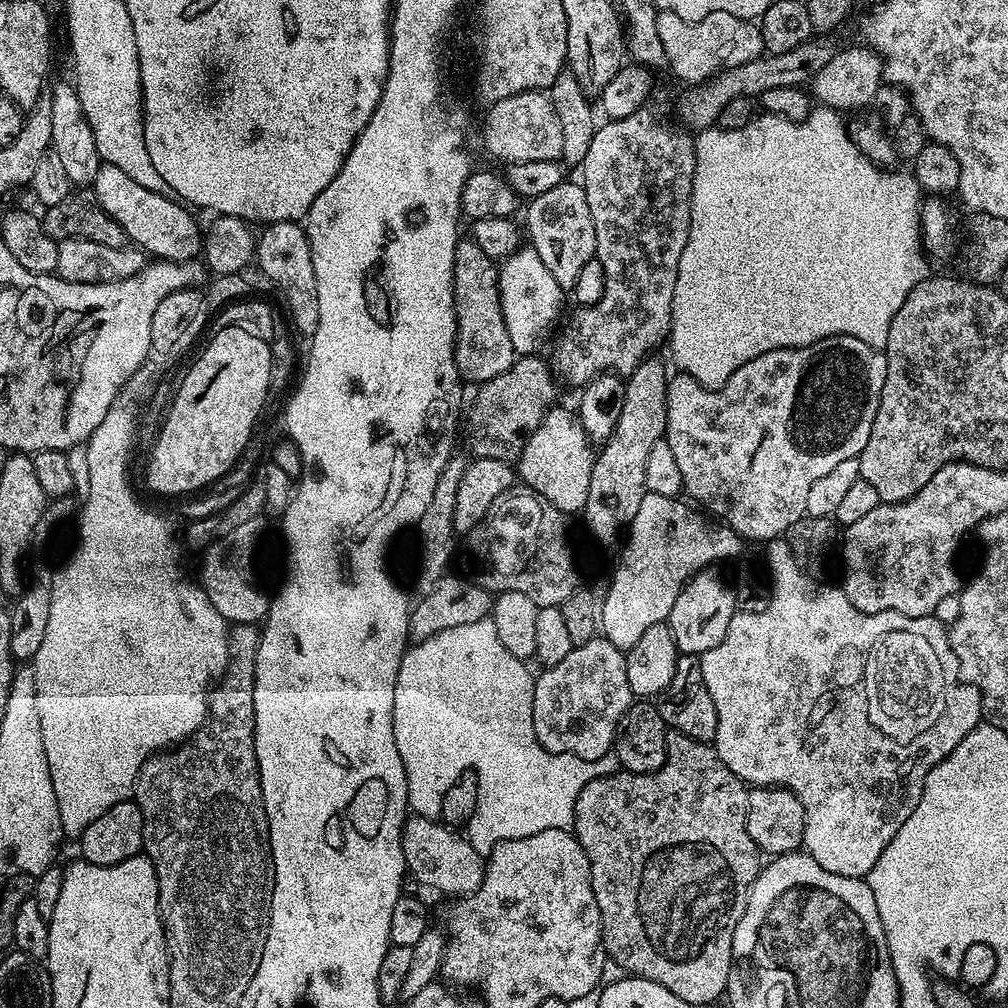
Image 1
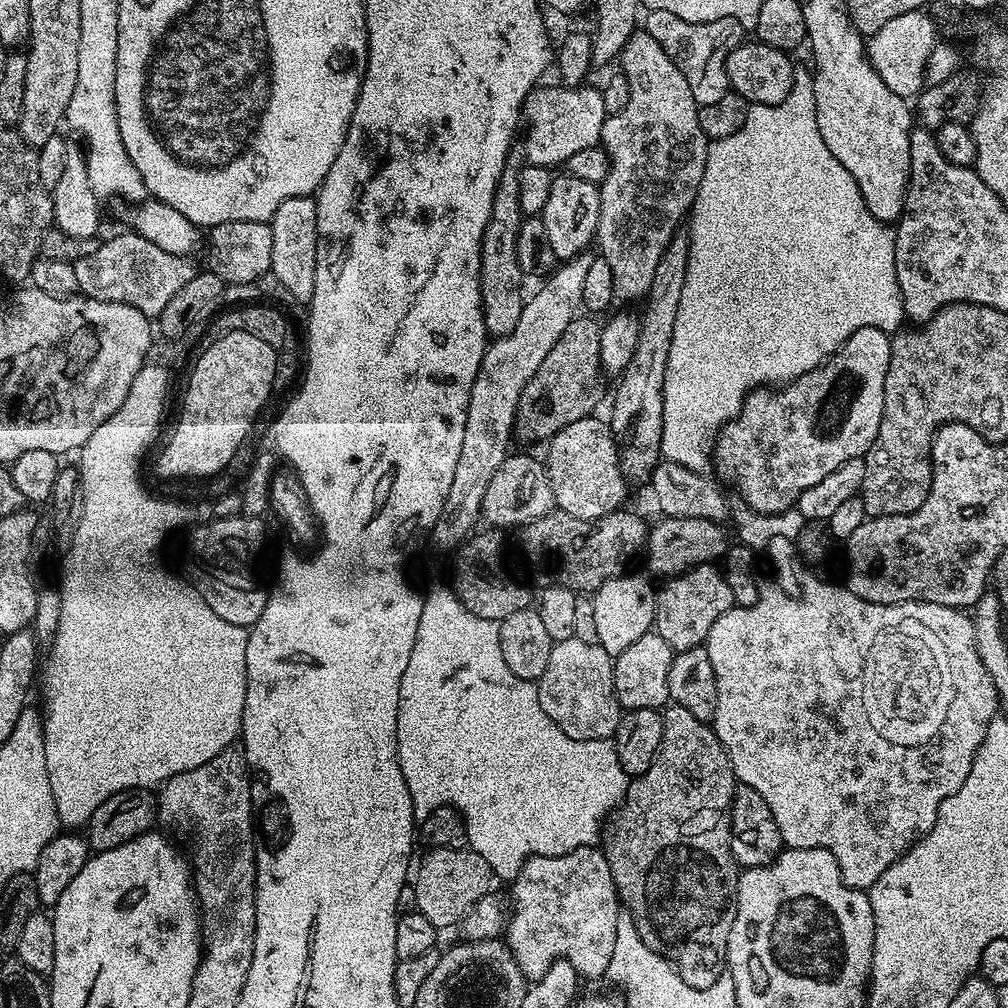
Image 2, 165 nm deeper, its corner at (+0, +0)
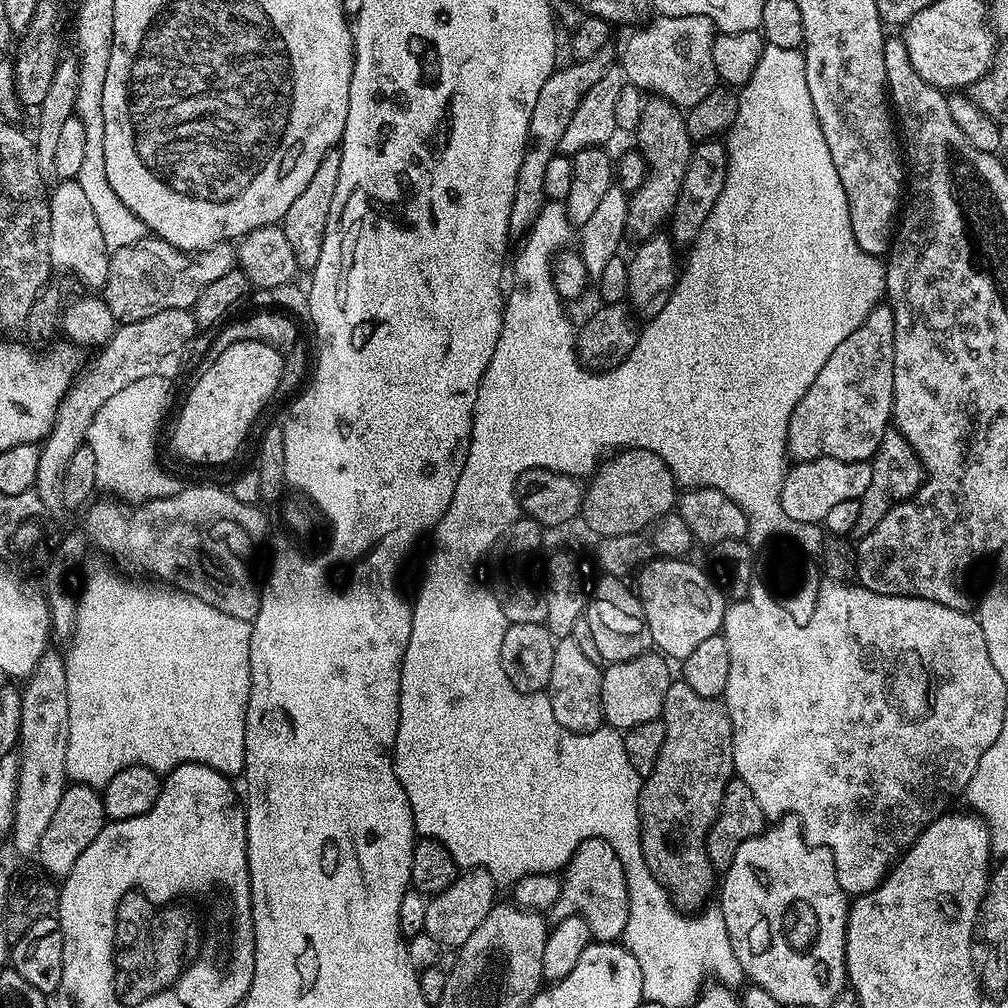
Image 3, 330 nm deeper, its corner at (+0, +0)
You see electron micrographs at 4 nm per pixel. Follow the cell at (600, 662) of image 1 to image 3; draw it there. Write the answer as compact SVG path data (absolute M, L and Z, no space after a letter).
M561 637L557 641L546 695L550 698L550 708L560 726L584 735L601 727L604 720L601 710L602 676L599 665L587 658L571 637Z

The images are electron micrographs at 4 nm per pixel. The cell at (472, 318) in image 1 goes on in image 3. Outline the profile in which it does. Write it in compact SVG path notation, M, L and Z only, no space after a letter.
M611 47L600 48L590 58L568 62L568 65L557 67L556 71L546 78L542 90L538 94L538 102L534 102L534 110L530 114L530 130L528 131L528 148L522 158L522 166L518 166L518 182L514 186L514 202L510 206L510 226L508 235L512 238L520 238L528 231L528 227L538 218L538 214L544 209L546 197L546 165L550 158L554 158L560 152L562 134L566 134L566 126L570 126L570 118L574 118L574 110L582 102L582 98L606 74L608 68L613 67Z

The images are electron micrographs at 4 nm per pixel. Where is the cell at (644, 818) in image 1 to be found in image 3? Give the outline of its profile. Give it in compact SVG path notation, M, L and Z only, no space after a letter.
M682 678L673 679L672 684L666 690L662 719L666 726L666 742L662 742L662 754L658 754L658 762L654 766L654 770L640 785L640 845L642 846L642 854L644 855L645 862L648 864L648 868L654 874L654 878L658 878L658 882L666 889L669 896L672 897L673 904L681 912L692 914L709 903L708 895L711 892L713 895L714 889L718 884L718 873L712 867L710 858L706 854L706 838L713 822L716 821L716 815L720 813L720 803L724 797L726 786L734 779L734 769L732 766L732 723L728 717L727 708L724 707L720 700L702 698L702 694L690 690L690 686L686 686L686 682Z

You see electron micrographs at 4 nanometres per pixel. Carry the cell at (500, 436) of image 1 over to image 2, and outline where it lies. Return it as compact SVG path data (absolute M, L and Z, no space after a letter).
M576 317L570 326L562 334L562 338L554 344L554 349L550 350L546 358L542 360L541 366L535 371L530 382L520 391L519 403L516 406L516 421L513 424L515 437L524 442L541 440L541 442L551 439L552 435L560 429L564 429L571 422L576 422L579 418L591 415L600 400L600 380L602 373L600 370L601 354L601 325L593 321L593 317Z

